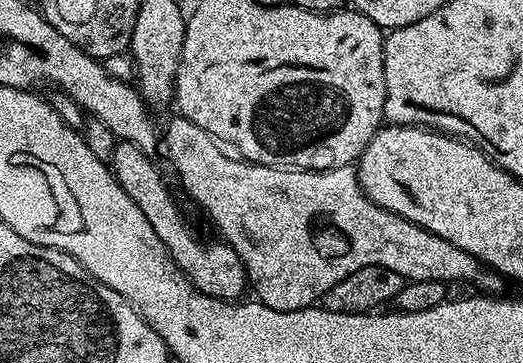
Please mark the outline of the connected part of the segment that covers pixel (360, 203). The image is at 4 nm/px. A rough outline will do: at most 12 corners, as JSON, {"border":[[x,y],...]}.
{"border":[[182,115],[164,156],[274,310],[382,266],[472,280],[466,250],[357,169],[227,156]]}

